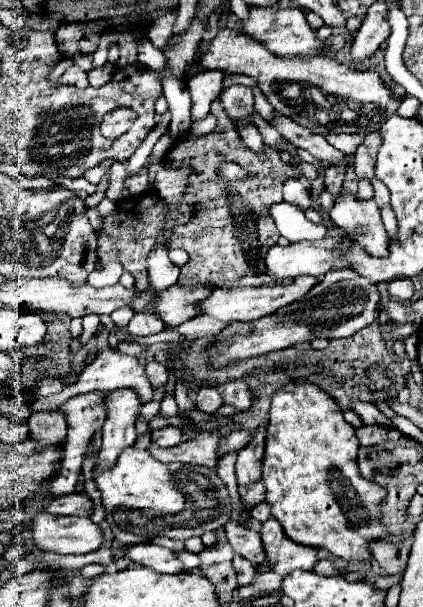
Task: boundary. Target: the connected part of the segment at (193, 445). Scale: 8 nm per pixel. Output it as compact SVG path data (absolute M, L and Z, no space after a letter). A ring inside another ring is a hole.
M197 432L191 440L183 440L173 448L153 448L151 444L147 450L153 458L161 462L181 462L181 464L217 468L217 454L215 454L217 442L219 434Z

